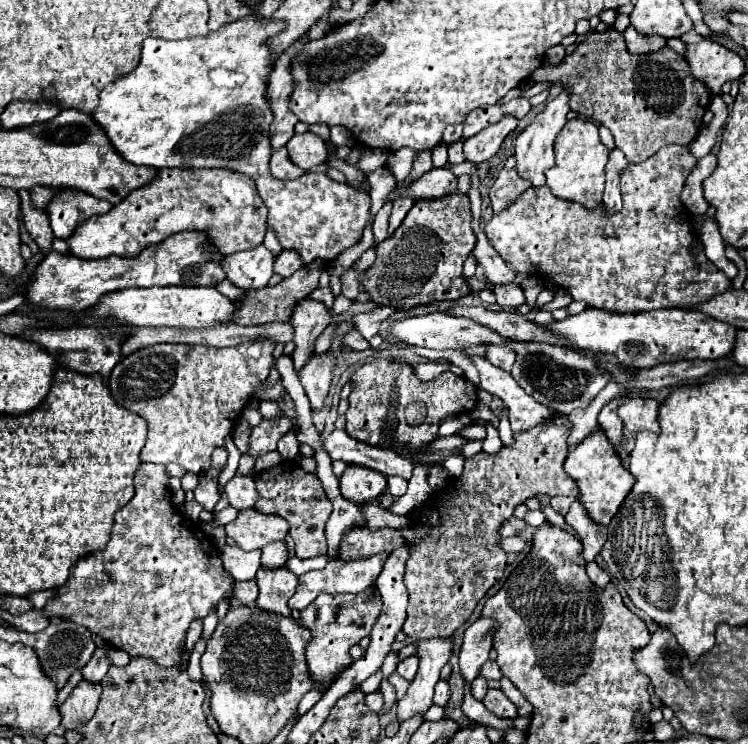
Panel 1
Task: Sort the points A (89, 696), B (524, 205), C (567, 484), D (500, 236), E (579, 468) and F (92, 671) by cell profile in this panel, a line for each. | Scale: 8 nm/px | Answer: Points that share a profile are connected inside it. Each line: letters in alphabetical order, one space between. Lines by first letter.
A
B D
C
E
F

